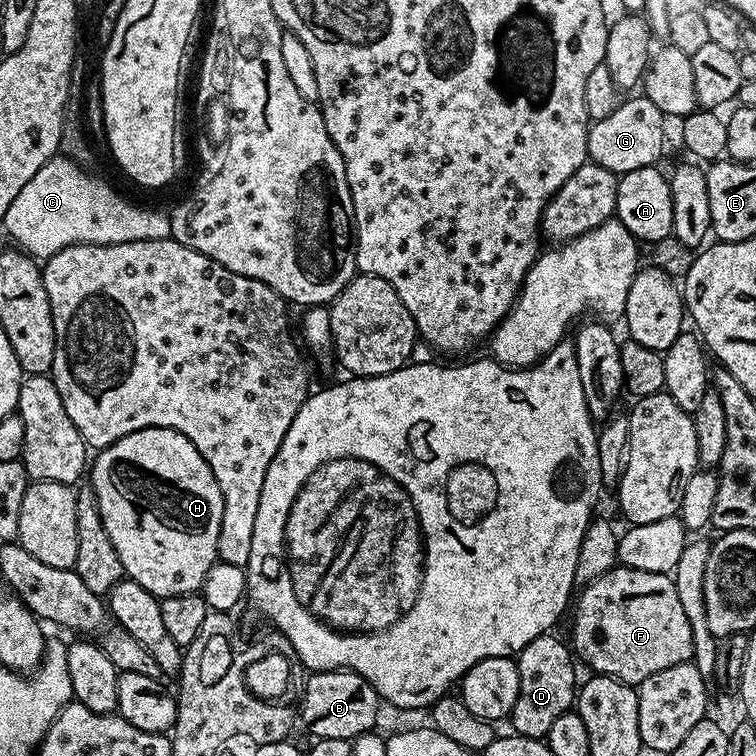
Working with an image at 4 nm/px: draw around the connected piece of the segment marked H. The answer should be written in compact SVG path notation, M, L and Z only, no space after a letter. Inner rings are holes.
M143 428L134 434L126 434L118 438L108 448L101 448L95 453L94 459L90 464L90 476L92 472L92 492L98 510L102 514L102 522L106 526L106 534L110 534L110 542L114 542L114 550L118 550L118 558L122 558L122 566L127 579L138 582L150 594L158 598L165 596L181 596L187 592L199 593L202 582L206 574L211 570L213 564L217 563L218 557L218 530L222 526L222 510L224 509L224 499L222 490L210 470L210 466L198 454L194 442L187 440L180 432L175 432L169 428Z

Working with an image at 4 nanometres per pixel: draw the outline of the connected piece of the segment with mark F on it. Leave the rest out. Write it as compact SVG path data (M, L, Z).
M623 566L612 568L579 589L571 616L570 647L579 663L592 668L588 670L593 673L612 676L623 684L639 686L650 674L658 674L658 670L666 670L666 666L687 664L692 659L692 627L686 622L686 610L682 610L682 602L678 602L678 590L674 590L671 575Z

